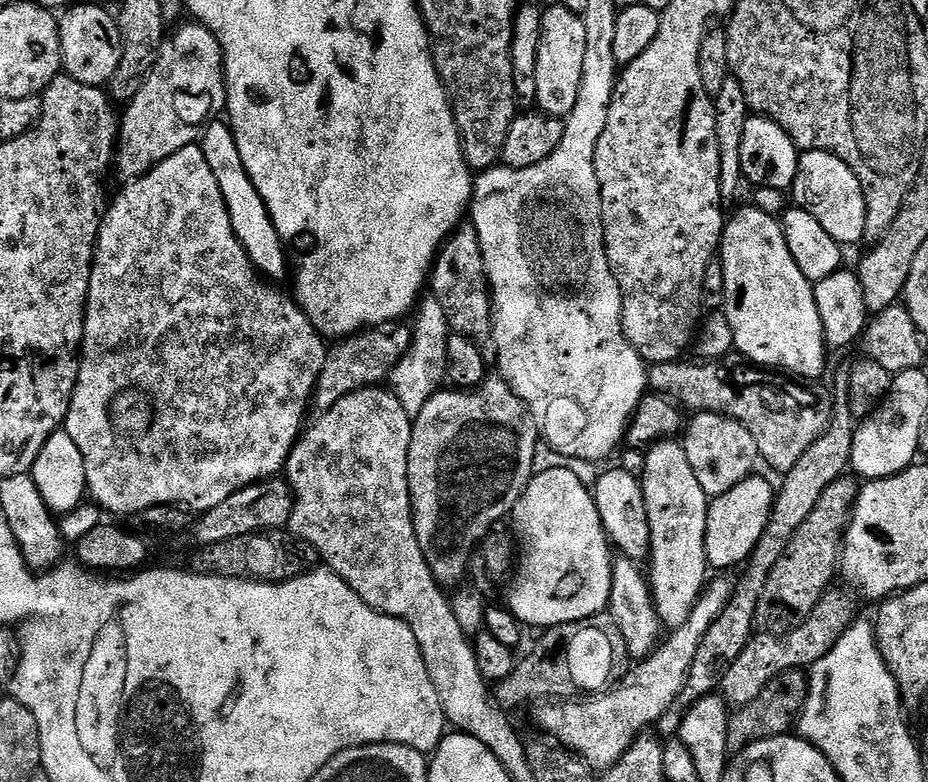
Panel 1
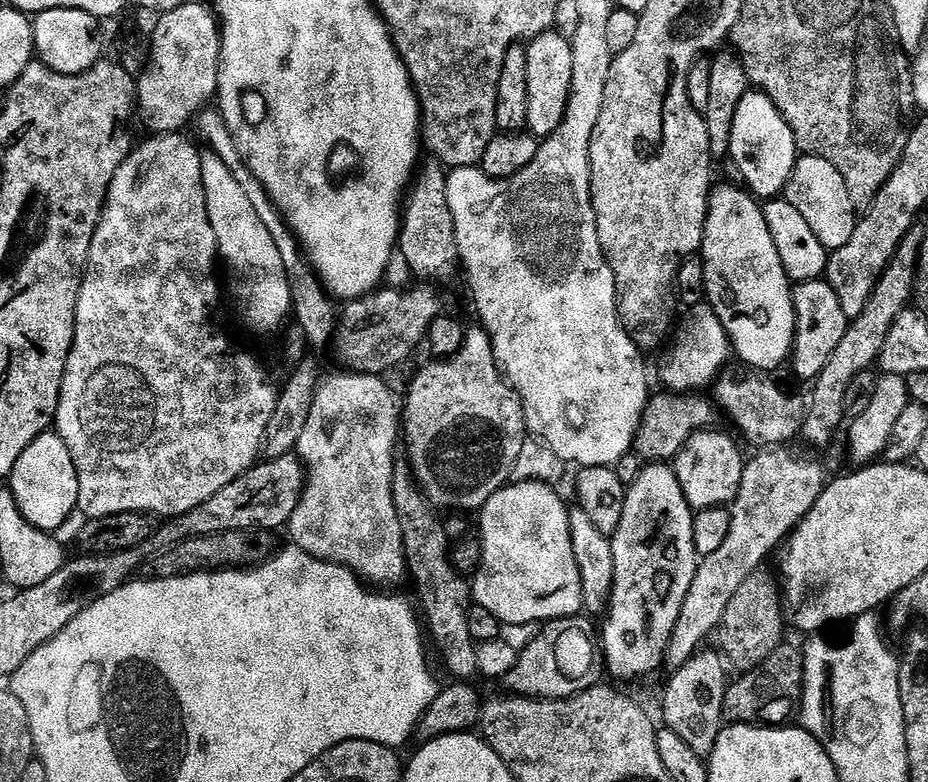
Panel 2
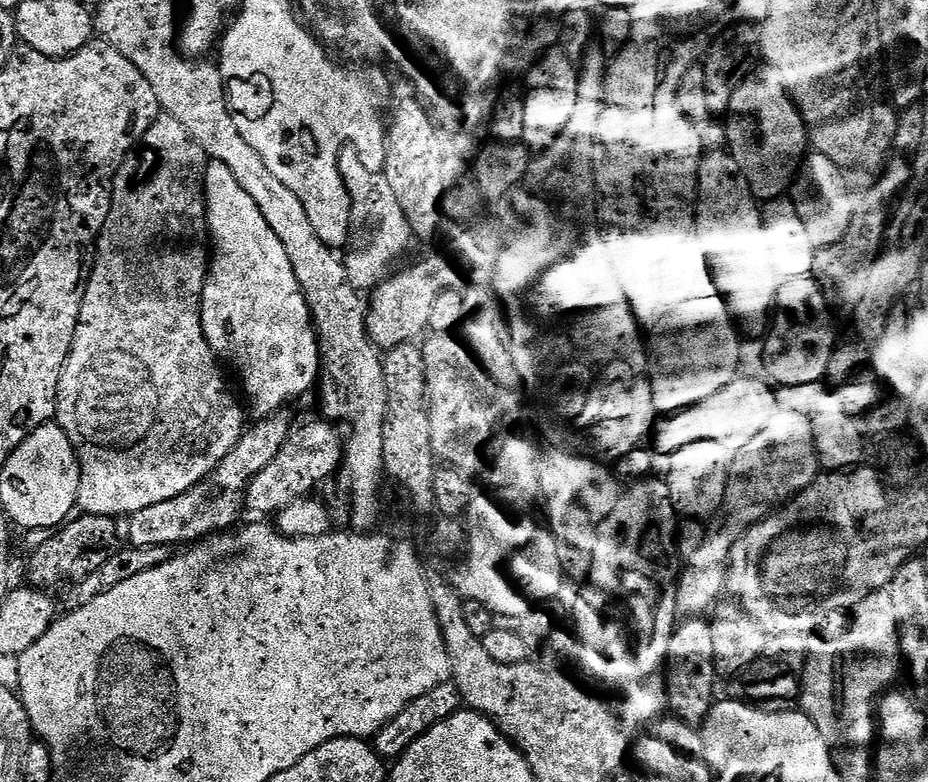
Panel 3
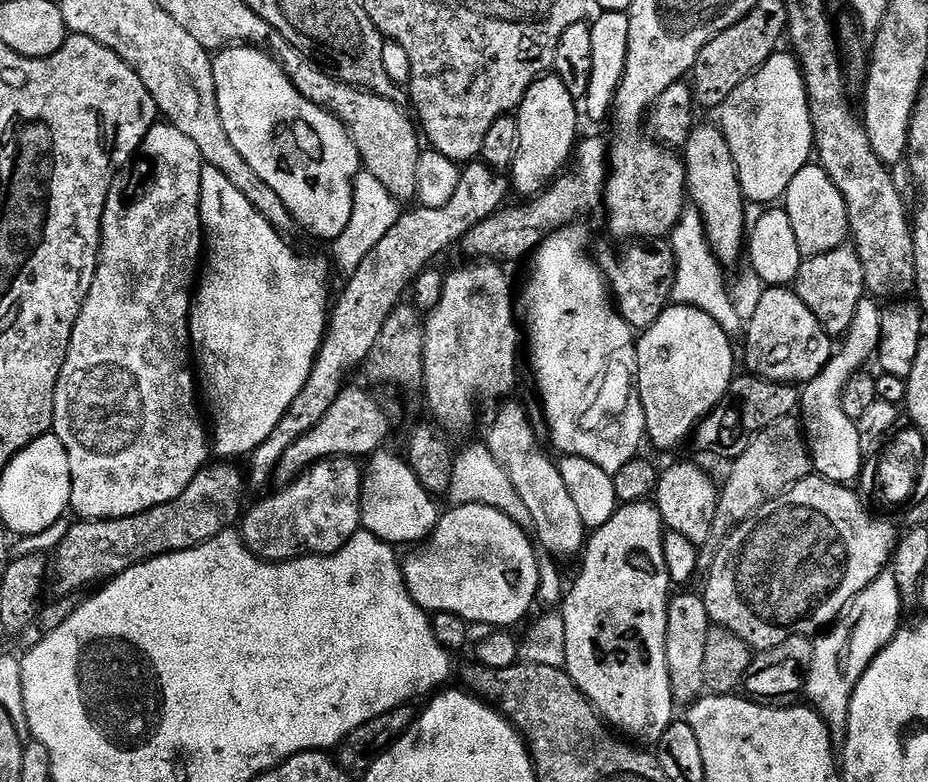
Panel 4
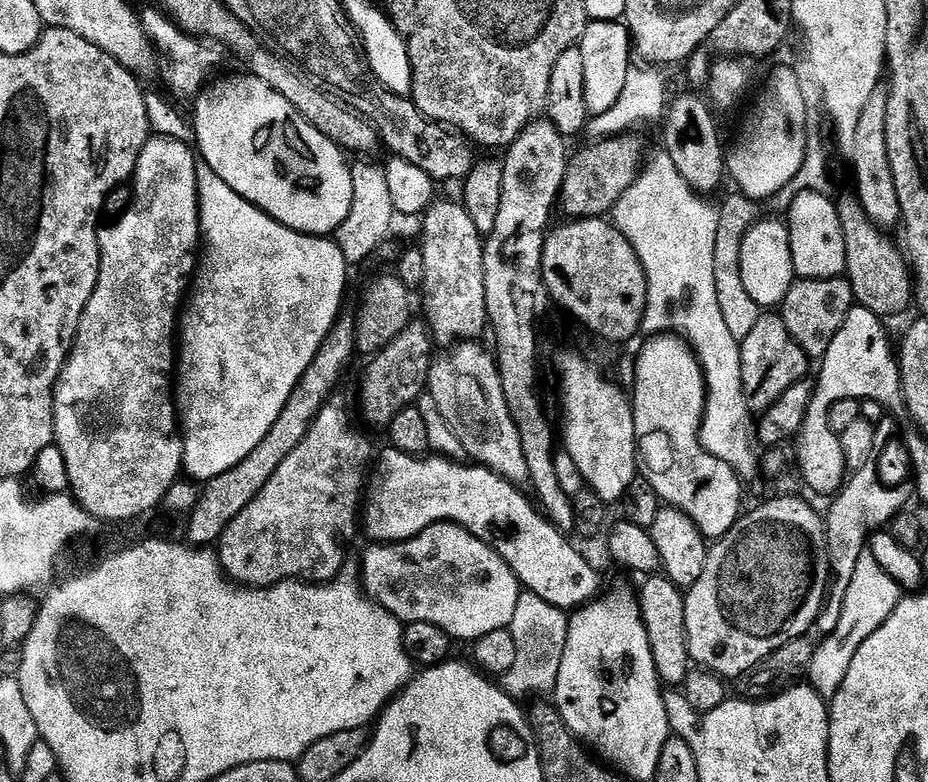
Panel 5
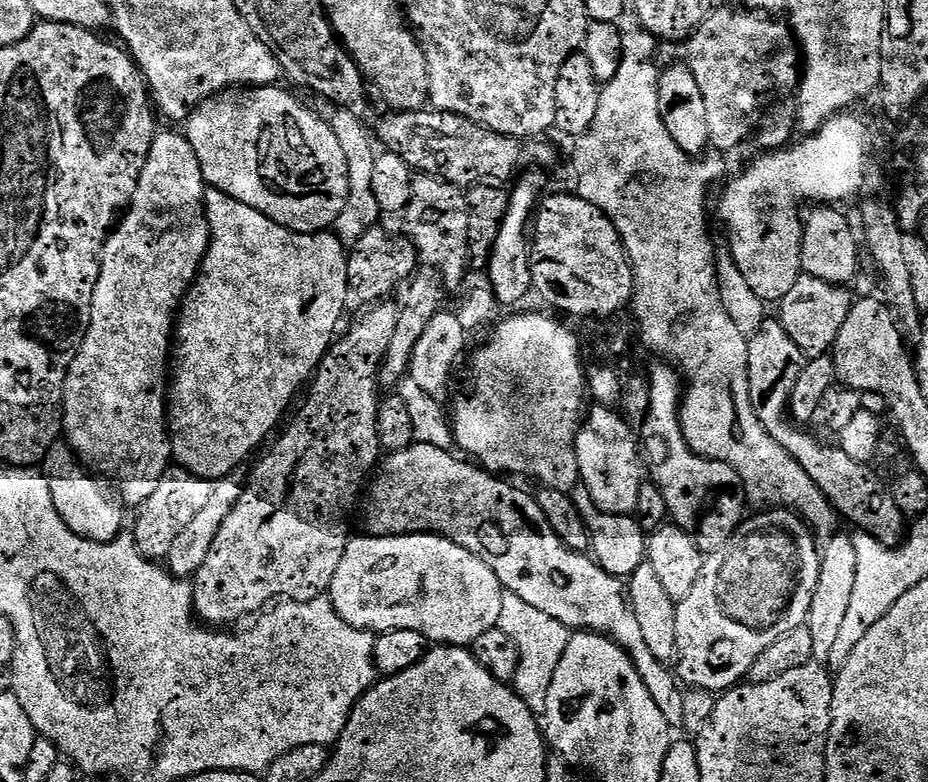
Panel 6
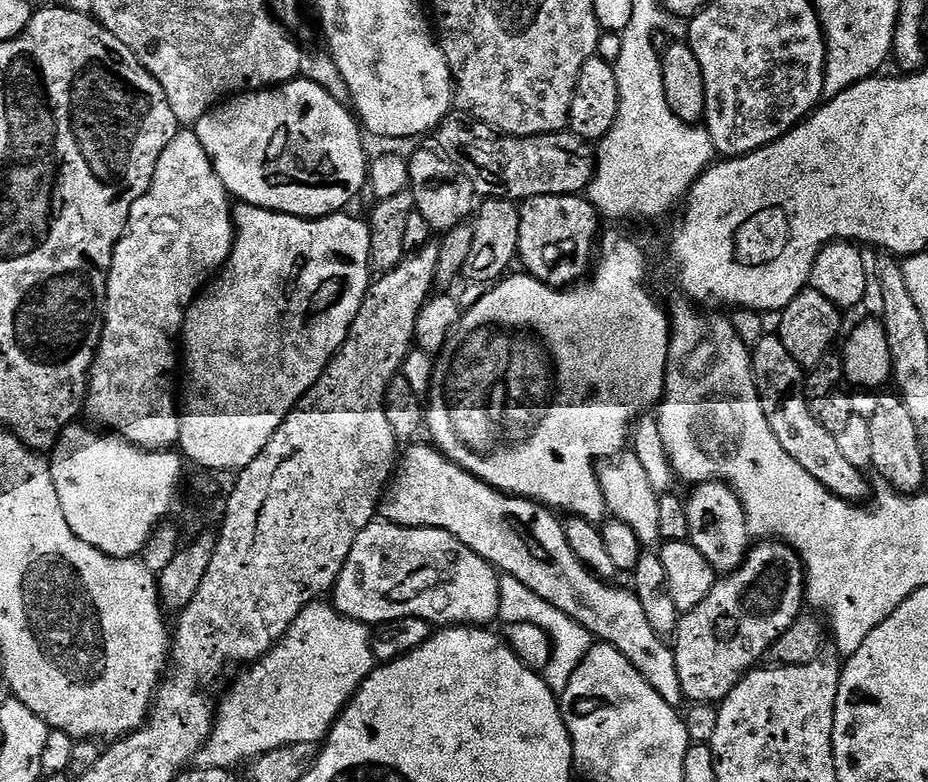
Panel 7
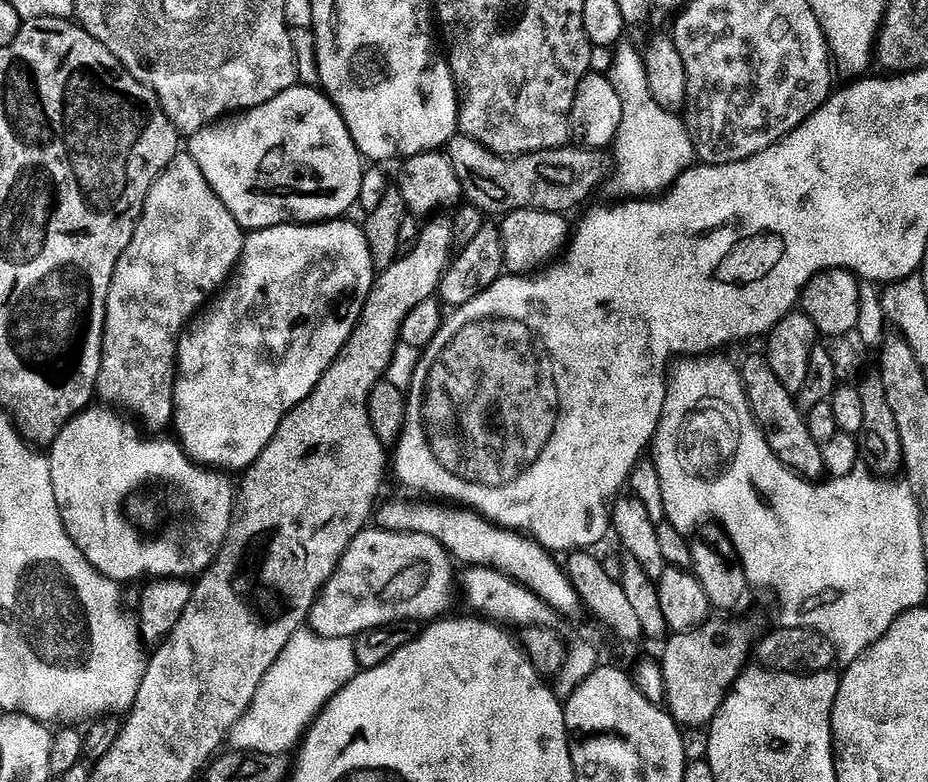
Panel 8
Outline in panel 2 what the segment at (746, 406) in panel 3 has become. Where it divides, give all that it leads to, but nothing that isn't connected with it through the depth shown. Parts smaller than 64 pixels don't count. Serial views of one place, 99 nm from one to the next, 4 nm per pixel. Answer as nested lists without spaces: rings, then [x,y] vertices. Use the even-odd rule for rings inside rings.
[[[669,390],[651,395],[640,419],[639,430],[636,432],[633,449],[642,459],[671,461],[678,455],[693,433],[711,427],[718,417],[715,403],[694,392],[675,393]]]

